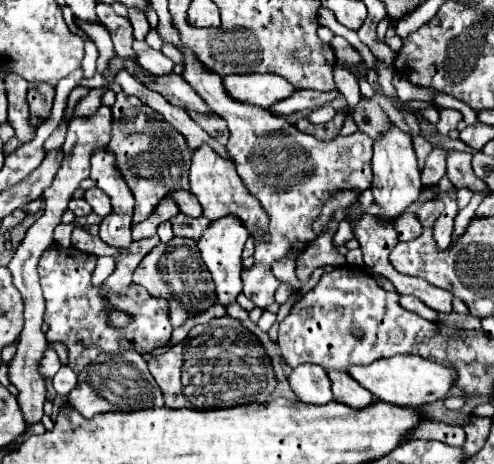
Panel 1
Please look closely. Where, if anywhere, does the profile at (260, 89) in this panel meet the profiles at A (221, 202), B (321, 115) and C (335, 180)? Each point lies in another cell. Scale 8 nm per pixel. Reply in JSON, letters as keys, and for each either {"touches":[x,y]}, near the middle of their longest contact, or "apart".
{"A":"apart","B":"apart","C":{"touches":[240,101]}}

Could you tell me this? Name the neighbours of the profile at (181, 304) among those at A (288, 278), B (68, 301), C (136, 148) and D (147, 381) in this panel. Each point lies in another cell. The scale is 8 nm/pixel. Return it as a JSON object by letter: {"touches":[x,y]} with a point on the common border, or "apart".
{"A":"apart","B":{"touches":[157,296]},"C":"apart","D":"apart"}

